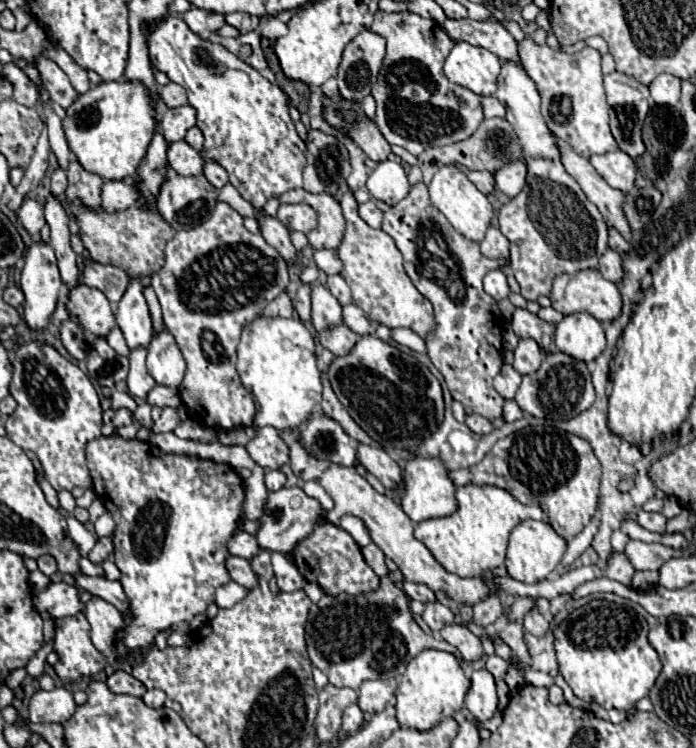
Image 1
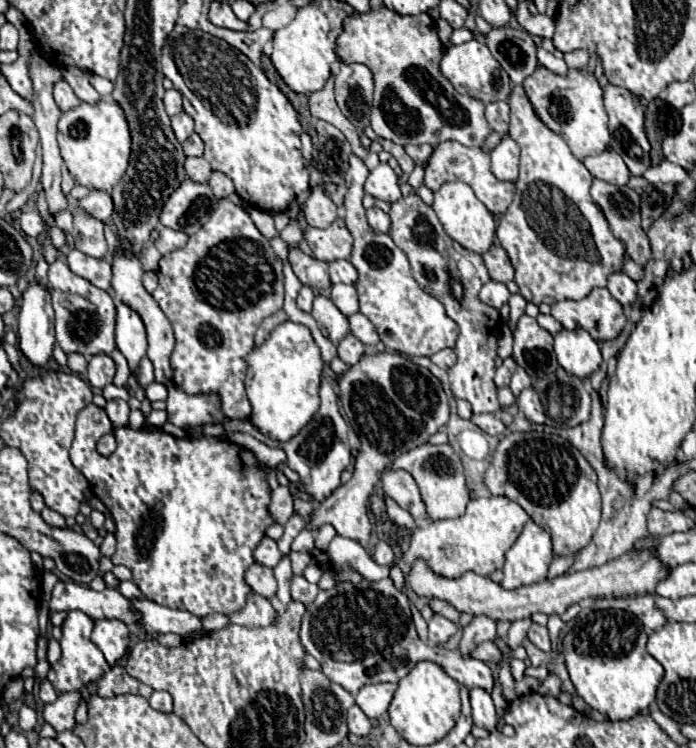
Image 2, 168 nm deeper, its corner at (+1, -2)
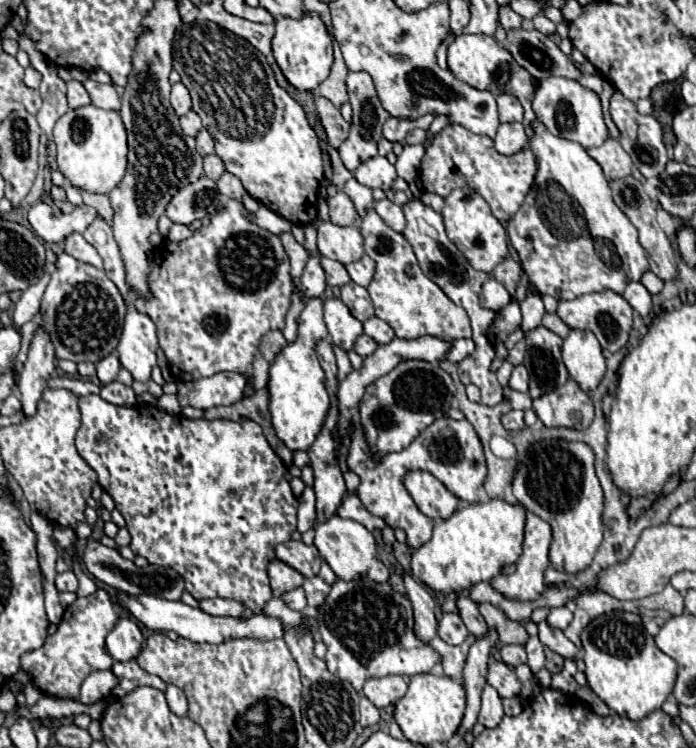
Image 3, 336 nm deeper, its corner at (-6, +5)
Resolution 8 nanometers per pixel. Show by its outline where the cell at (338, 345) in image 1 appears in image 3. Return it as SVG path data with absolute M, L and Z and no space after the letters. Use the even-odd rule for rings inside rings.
M360 335L358 341L356 341L356 345L354 345L354 351L356 351L360 357L368 357L368 355L372 355L372 353L376 351L376 347L378 347L378 343L376 343L372 337Z

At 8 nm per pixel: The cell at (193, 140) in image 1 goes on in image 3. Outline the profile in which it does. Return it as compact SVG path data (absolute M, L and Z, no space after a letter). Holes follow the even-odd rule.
M202 129L196 137L196 151L200 155L212 155L214 153L214 141L206 129Z

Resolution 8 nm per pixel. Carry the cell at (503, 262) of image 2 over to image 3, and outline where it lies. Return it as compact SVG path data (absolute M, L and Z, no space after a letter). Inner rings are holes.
M506 257L506 259L494 269L494 279L500 281L500 283L508 289L508 293L512 295L512 301L516 301L516 295L514 295L514 293L516 293L516 285L518 285L520 273L522 273L522 269L520 269L518 261L514 261L512 257Z

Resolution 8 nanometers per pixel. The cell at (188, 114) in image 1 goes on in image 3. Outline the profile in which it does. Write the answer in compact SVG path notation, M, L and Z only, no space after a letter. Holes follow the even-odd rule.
M188 111L184 117L180 117L180 127L186 135L196 137L196 133L202 129L202 123L200 123L200 117L194 111Z

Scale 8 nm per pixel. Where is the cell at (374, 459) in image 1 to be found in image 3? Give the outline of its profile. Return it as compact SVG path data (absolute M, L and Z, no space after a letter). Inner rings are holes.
M412 471L406 475L404 485L412 495L418 509L430 519L448 519L460 505L460 499L454 497L432 473Z

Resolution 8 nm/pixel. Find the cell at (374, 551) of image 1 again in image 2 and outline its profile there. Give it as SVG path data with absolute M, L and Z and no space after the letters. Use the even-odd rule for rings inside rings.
M379 540L377 544L375 544L375 550L373 550L373 562L377 562L377 564L391 564L393 560L395 560L395 552L393 552L393 548L387 544L387 542L383 542L383 540Z

